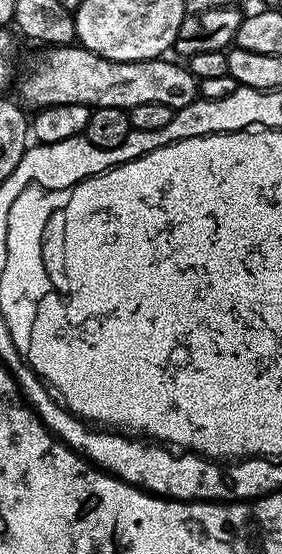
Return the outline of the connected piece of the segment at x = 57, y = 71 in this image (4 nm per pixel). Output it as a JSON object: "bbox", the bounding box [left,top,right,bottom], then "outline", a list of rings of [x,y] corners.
{"bbox":[19,46,198,110],"outline":[[[52,46],[45,52],[48,53],[41,58],[40,65],[30,69],[20,80],[19,99],[25,105],[33,104],[36,110],[55,104],[114,106],[127,110],[142,102],[162,102],[162,106],[179,110],[198,99],[196,77],[183,63],[171,64],[168,58],[118,62],[79,46]]]}

